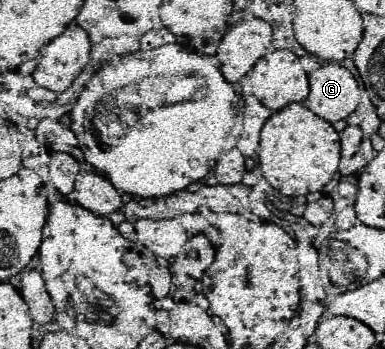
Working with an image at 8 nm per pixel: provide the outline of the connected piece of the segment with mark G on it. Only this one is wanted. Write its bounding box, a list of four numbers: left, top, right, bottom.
[307,62,359,120]

